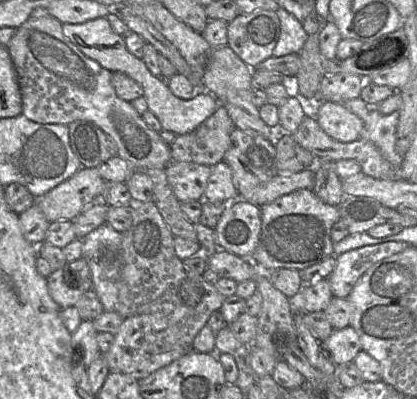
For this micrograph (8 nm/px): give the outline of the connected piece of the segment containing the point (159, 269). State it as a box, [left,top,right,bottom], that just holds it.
[115,202,226,346]

